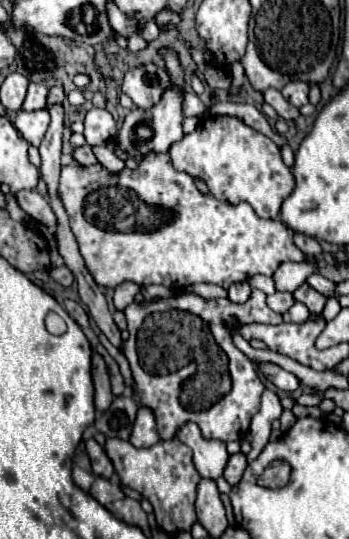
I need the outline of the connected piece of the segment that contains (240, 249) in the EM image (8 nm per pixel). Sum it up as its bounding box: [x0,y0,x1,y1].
[60,153,310,293]

